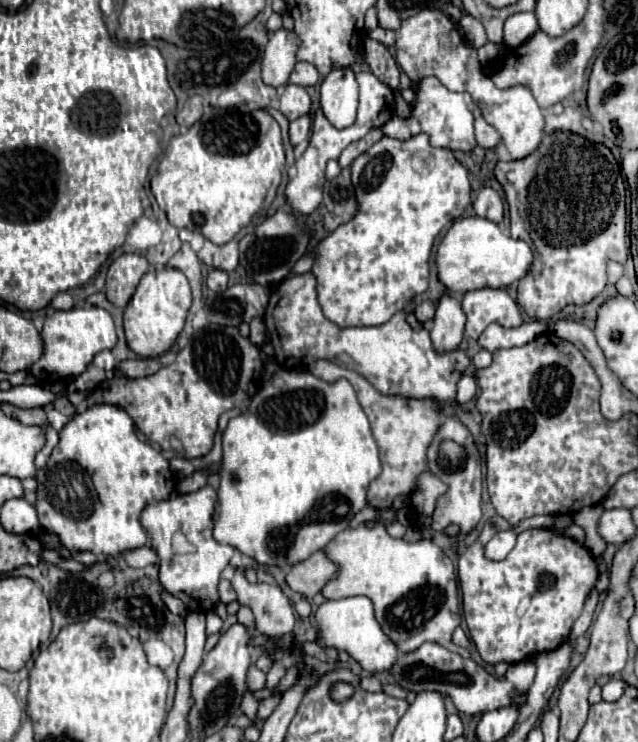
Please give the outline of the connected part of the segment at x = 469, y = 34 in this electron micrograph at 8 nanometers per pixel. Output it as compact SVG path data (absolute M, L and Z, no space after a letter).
M465 14L465 16L461 18L459 26L463 28L465 40L467 40L471 46L479 48L479 46L483 46L483 44L485 44L485 40L487 40L487 36L485 36L485 28L483 28L483 24L481 24L477 18L473 18L473 16Z

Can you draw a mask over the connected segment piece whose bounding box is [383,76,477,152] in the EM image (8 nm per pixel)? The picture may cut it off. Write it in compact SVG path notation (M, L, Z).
M435 76L423 78L417 84L415 90L415 100L411 104L411 112L407 118L395 114L385 126L383 134L389 138L399 138L399 140L409 140L417 134L427 134L431 146L435 148L447 148L447 150L461 150L461 152L471 152L477 142L473 134L473 98L467 92L451 92L447 90Z

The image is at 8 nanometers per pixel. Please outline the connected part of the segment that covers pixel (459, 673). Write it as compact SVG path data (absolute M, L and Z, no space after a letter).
M427 642L421 648L417 648L415 652L401 654L399 662L395 662L395 666L391 668L391 674L393 674L395 682L399 686L403 686L405 690L413 690L413 692L433 690L439 694L447 694L459 712L473 716L473 714L483 714L489 710L509 706L511 698L515 694L529 690L529 686L535 678L536 667L529 660L521 660L521 662L515 662L509 666L505 678L497 678L497 676L489 674L475 660L461 658L459 654L453 654L439 644Z

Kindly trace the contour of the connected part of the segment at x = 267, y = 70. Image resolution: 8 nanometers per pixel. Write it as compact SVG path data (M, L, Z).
M277 30L269 36L269 44L263 51L263 82L269 86L285 86L289 74L295 68L295 54L299 48L299 38L293 30Z

